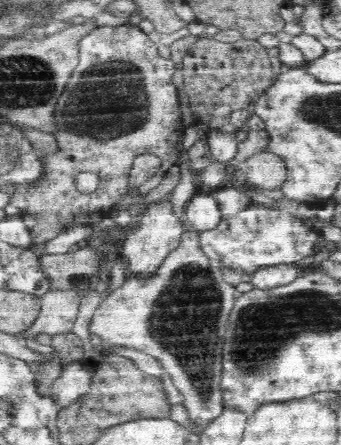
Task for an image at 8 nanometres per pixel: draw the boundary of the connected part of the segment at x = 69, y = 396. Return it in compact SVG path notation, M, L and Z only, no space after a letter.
M72 361L66 364L60 378L52 384L50 399L58 403L60 410L75 404L80 399L80 395L88 392L92 382L92 369L88 368L88 364L90 362L87 361Z

